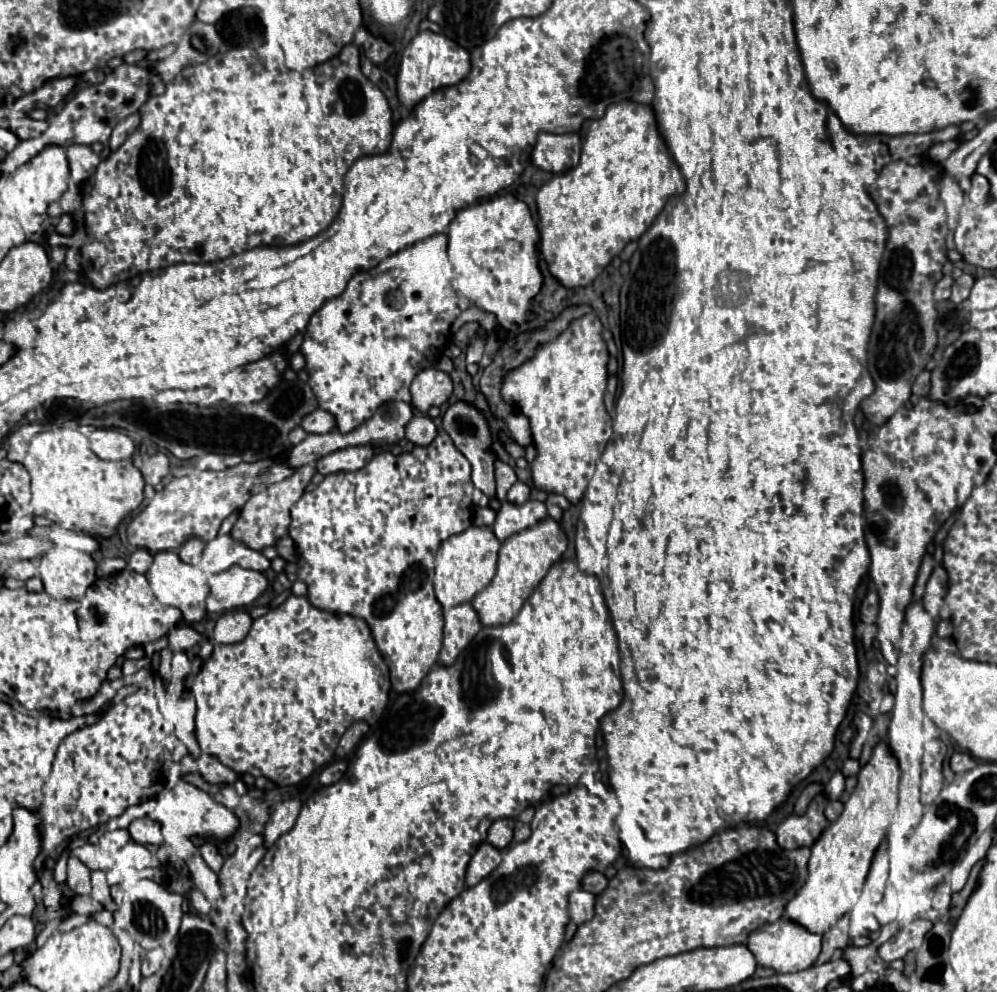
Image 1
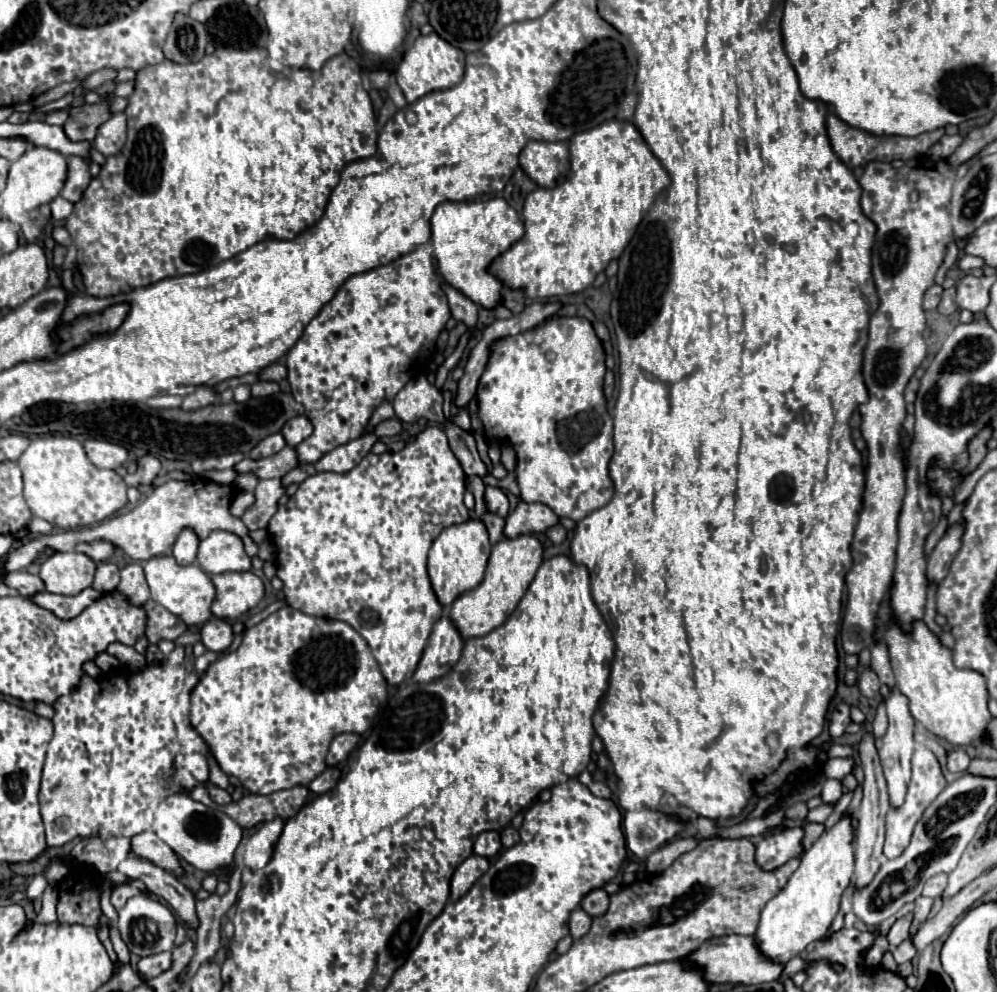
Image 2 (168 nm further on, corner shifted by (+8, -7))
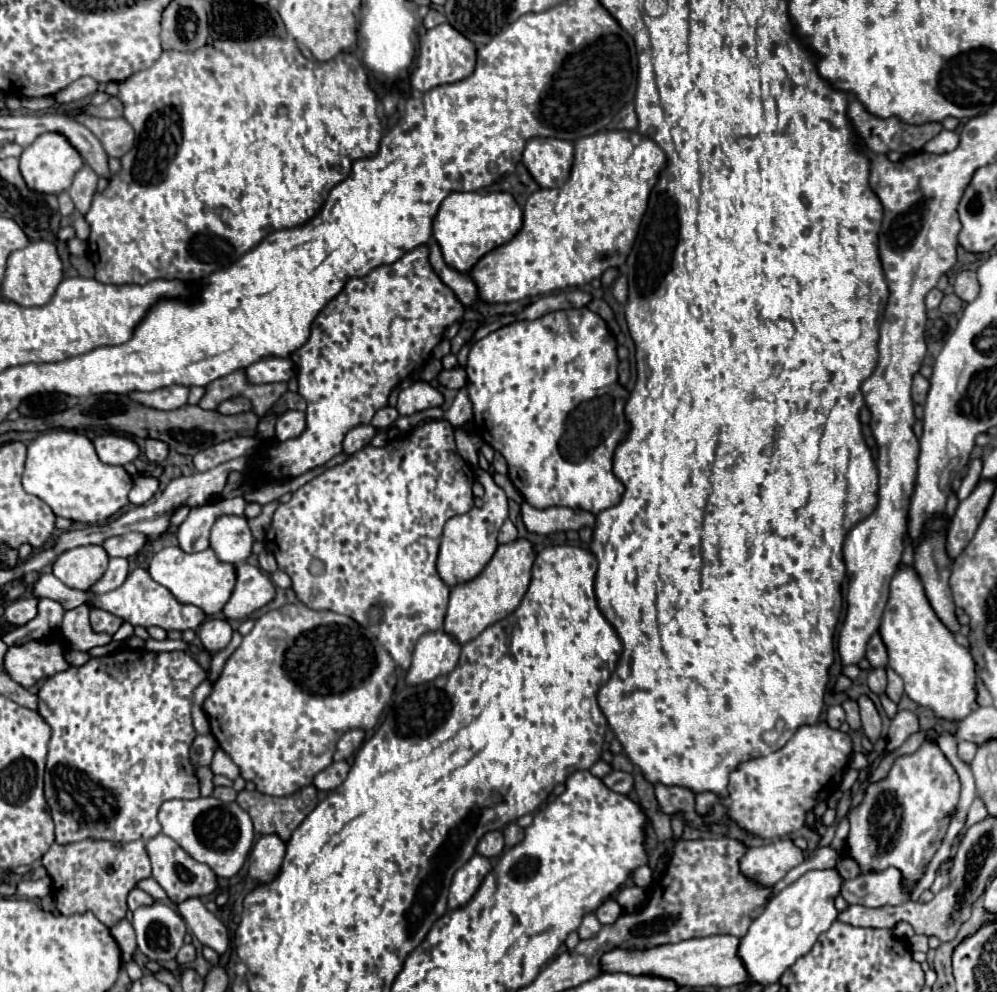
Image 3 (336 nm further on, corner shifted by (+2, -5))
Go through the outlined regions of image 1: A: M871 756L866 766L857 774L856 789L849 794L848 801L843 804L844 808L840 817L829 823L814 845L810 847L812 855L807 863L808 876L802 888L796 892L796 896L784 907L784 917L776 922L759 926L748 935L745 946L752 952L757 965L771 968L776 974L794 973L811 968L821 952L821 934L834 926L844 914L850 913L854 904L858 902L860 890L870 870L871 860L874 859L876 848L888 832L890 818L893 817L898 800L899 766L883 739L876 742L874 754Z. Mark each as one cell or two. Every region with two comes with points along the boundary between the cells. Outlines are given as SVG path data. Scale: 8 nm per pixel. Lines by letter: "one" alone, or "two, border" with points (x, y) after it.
A: two, border (784, 917), (802, 925), (812, 933), (820, 934)

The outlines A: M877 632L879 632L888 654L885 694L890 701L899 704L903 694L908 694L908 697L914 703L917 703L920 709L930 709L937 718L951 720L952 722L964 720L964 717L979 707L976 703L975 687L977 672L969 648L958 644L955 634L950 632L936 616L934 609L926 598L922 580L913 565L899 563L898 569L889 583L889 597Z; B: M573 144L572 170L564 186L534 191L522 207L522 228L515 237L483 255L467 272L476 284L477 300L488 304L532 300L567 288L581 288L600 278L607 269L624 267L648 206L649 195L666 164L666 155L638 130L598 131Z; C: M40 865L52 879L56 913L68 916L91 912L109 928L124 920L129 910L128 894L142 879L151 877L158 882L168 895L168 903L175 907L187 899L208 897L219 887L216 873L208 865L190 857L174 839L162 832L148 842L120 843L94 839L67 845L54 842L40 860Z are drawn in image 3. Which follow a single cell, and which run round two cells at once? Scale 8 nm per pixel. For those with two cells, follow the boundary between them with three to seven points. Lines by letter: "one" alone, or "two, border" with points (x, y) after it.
A: two, border (887, 668), (890, 667), (901, 678), (905, 693)
B: one
C: two, border (145, 842), (144, 846), (150, 862), (151, 876)

